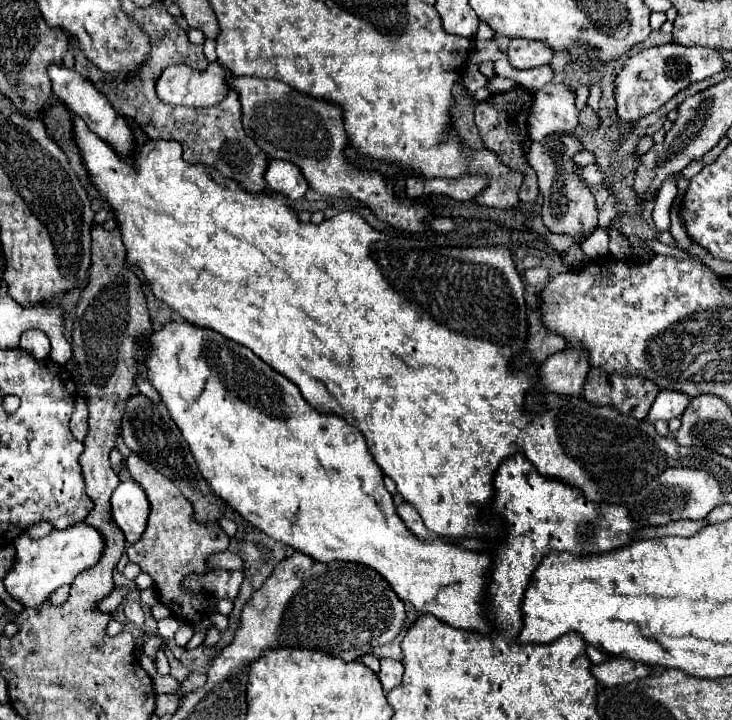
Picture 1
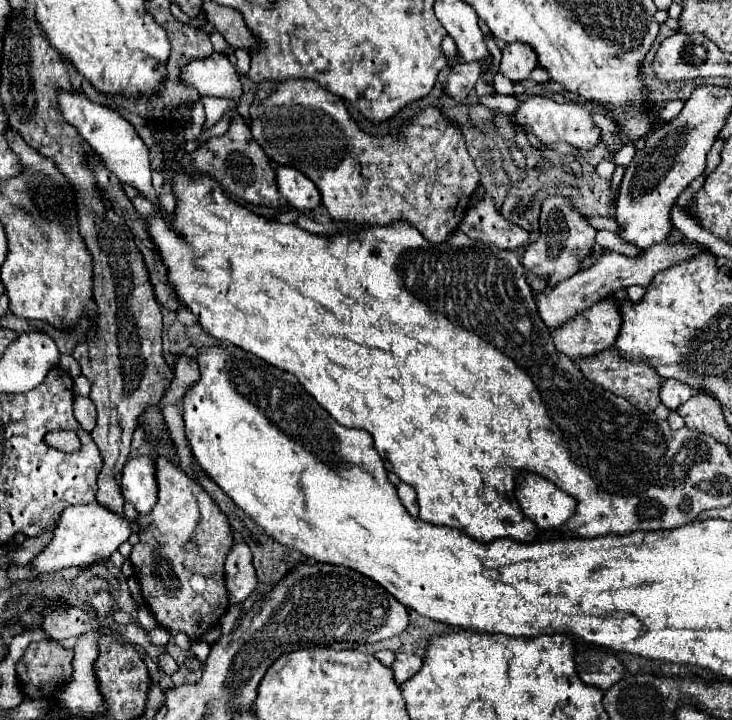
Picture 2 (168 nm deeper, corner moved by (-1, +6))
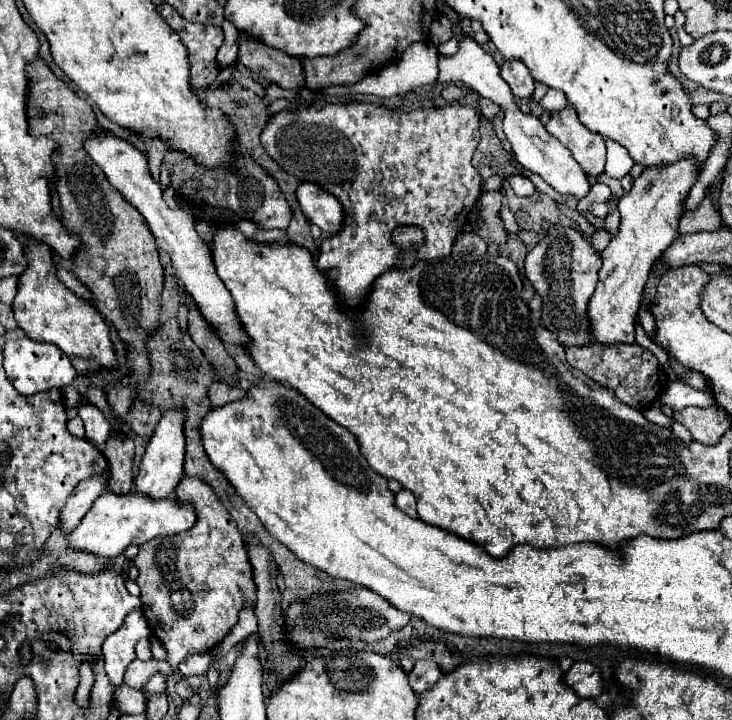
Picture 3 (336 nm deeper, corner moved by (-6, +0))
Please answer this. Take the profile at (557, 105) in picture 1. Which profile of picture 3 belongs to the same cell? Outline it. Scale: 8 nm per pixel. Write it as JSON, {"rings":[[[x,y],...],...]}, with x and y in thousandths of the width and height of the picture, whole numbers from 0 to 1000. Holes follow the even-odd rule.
{"rings":[[[781,147],[757,156],[751,169],[746,172],[746,181],[781,211],[781,219],[795,231],[801,242],[817,244],[825,236],[825,192],[817,183],[803,181],[790,167],[787,153]]]}

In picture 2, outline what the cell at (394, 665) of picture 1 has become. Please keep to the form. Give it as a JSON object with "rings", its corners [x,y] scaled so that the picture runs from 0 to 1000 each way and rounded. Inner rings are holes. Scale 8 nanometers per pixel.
{"rings":[[[542,908],[542,917],[537,922],[537,936],[540,936],[540,944],[545,950],[556,947],[561,939],[567,939],[578,925],[578,917],[567,908]]]}

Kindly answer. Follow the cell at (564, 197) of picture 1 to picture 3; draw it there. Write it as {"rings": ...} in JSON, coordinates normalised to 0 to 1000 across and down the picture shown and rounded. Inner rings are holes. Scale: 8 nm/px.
{"rings":[[[765,308],[754,311],[746,328],[719,356],[719,386],[727,392],[730,403],[740,411],[743,419],[743,453],[757,461],[770,481],[795,481],[806,475],[801,422],[811,408],[820,369],[820,350],[809,342],[809,336],[787,317],[770,314]]]}

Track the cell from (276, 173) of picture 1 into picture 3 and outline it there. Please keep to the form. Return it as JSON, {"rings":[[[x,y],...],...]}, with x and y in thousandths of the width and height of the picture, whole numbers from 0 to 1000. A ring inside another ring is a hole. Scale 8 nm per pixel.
{"rings":[[[413,253],[404,261],[404,275],[415,300],[443,322],[459,325],[467,317],[467,286],[451,267],[443,267],[432,256]]]}

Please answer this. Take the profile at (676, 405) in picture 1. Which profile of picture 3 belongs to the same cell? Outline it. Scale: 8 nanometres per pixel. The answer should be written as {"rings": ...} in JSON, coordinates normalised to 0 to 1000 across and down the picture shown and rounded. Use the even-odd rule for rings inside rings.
{"rings":[[[913,531],[910,542],[902,550],[902,558],[915,564],[918,569],[932,569],[940,564],[956,564],[956,567],[967,567],[975,561],[975,550],[970,544],[956,544],[943,539],[934,531]]]}

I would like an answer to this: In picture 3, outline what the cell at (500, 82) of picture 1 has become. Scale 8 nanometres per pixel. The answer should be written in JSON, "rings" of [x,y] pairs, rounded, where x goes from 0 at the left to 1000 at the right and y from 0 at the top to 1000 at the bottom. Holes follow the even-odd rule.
{"rings":[[[749,125],[746,131],[743,131],[743,136],[735,142],[743,153],[751,153],[751,156],[760,156],[760,153],[768,153],[768,150],[773,150],[776,147],[776,139],[773,139],[773,133],[770,133],[770,128],[765,128],[765,125]]]}

